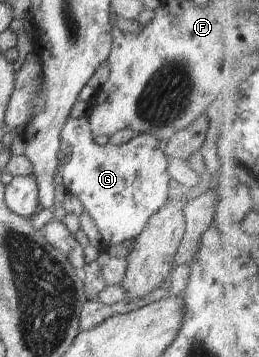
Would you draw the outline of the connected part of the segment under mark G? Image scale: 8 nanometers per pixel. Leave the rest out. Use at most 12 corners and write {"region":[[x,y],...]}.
{"region":[[71,116],[62,183],[102,249],[136,239],[168,200],[162,142],[92,141]]}

